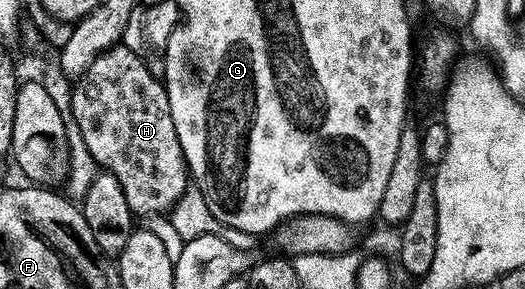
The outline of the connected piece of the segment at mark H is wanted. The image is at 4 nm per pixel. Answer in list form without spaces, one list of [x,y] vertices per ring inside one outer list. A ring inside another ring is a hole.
[[[116,46],[110,48],[108,52],[102,52],[74,81],[75,89],[71,92],[71,112],[69,108],[70,119],[77,122],[77,130],[81,130],[81,138],[85,138],[85,146],[89,146],[89,154],[93,154],[96,165],[98,165],[102,171],[111,172],[113,178],[117,178],[117,182],[121,182],[121,190],[125,190],[125,202],[129,202],[132,212],[139,218],[170,213],[178,200],[182,198],[183,192],[189,187],[187,163],[183,157],[181,142],[177,138],[177,130],[173,126],[173,114],[169,110],[169,98],[167,97],[166,87],[156,73],[154,76],[154,74],[147,69],[147,64],[142,60],[143,58],[140,53],[122,46]]]

